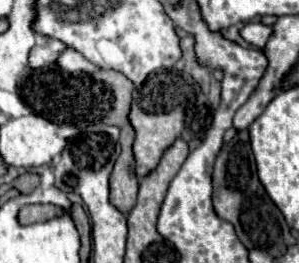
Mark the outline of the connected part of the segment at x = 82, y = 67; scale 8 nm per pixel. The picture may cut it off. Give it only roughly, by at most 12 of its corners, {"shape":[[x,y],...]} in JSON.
{"shape":[[69,49],[57,59],[63,71],[93,73],[99,69],[79,51]]}

